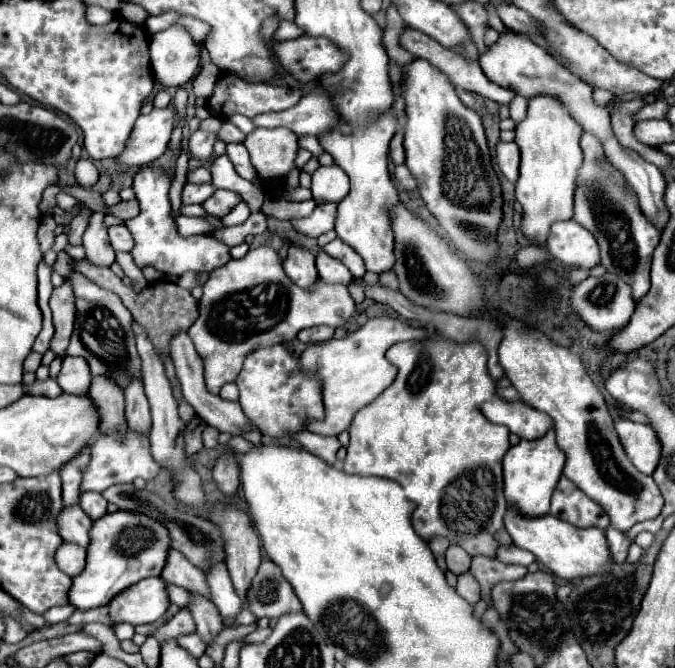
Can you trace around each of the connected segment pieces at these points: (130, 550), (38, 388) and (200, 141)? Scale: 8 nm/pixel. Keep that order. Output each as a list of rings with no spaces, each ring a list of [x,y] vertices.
[[[118,510],[94,520],[92,532],[88,534],[90,544],[86,548],[86,568],[72,578],[72,588],[68,590],[68,604],[76,610],[106,606],[116,594],[132,584],[150,576],[160,576],[170,548],[168,532],[160,522],[142,514]]]
[[[48,378],[48,380],[44,380],[44,382],[34,382],[32,386],[24,386],[24,392],[26,392],[26,394],[36,394],[36,396],[54,398],[54,396],[60,396],[60,394],[62,394],[62,388],[58,386],[56,380]]]
[[[196,130],[196,132],[190,136],[190,140],[188,140],[188,148],[190,148],[192,156],[196,156],[196,158],[200,158],[200,160],[210,158],[210,154],[212,154],[212,146],[214,146],[216,138],[218,138],[218,136],[212,134],[212,132]]]

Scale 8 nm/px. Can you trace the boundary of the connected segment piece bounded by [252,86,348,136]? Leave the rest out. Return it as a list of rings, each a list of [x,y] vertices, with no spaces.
[[[320,86],[306,94],[296,106],[284,110],[284,112],[272,112],[272,114],[260,114],[252,118],[254,126],[262,128],[278,128],[286,126],[296,136],[312,134],[320,136],[332,128],[340,128],[342,132],[348,132],[348,126],[340,122],[336,112],[332,112],[332,102],[328,98],[328,92]]]

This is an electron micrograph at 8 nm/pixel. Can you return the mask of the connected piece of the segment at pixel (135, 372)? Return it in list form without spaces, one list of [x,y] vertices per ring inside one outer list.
[[[82,274],[68,278],[76,294],[76,324],[68,346],[68,356],[86,358],[92,376],[108,376],[116,380],[120,388],[126,388],[134,378],[142,378],[142,360],[136,350],[136,334],[132,332],[132,314],[124,308],[120,298],[112,292],[98,288]]]

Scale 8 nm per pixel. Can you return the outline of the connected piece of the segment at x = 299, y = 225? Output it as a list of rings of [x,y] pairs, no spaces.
[[[334,202],[318,204],[310,216],[300,218],[300,220],[292,220],[292,224],[298,232],[302,232],[306,236],[312,236],[312,238],[318,238],[320,234],[324,234],[328,230],[334,230],[336,208],[338,208],[338,204],[334,204]]]

